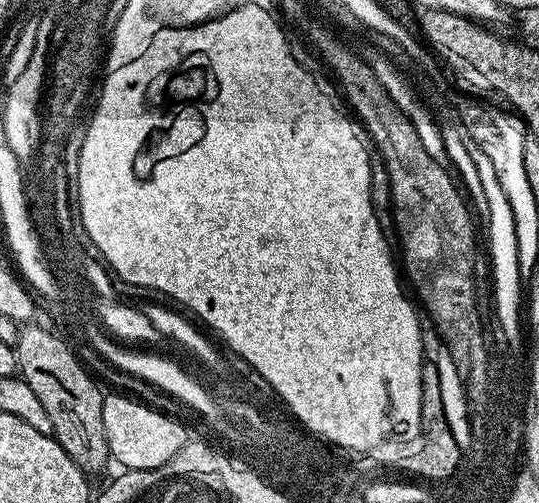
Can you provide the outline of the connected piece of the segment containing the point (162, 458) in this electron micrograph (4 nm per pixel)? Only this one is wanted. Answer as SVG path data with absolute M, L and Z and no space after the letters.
M109 393L102 404L102 424L106 424L108 452L113 459L121 462L121 467L130 470L157 470L166 460L170 460L189 441L190 434L184 431L180 422L135 402L120 394Z

